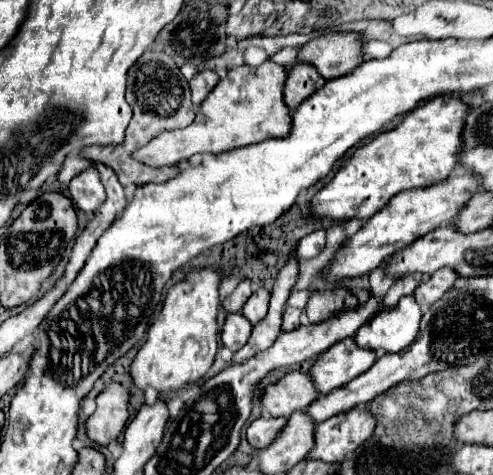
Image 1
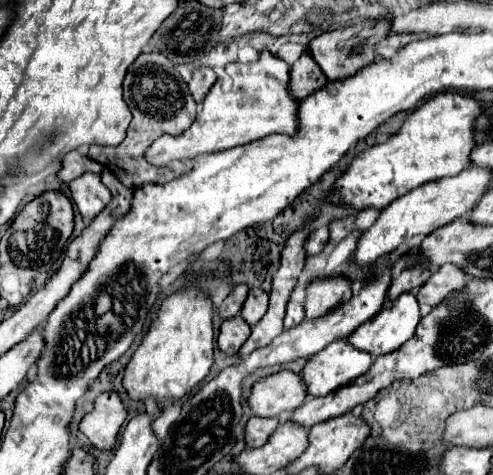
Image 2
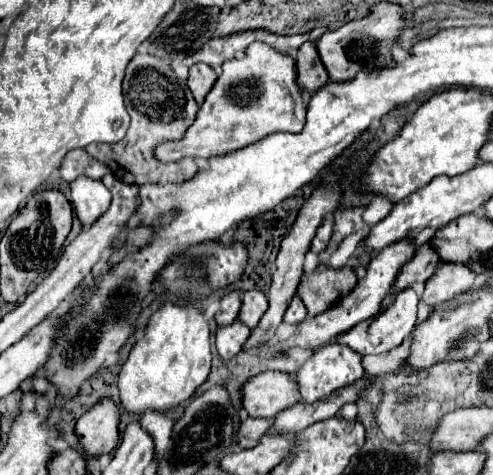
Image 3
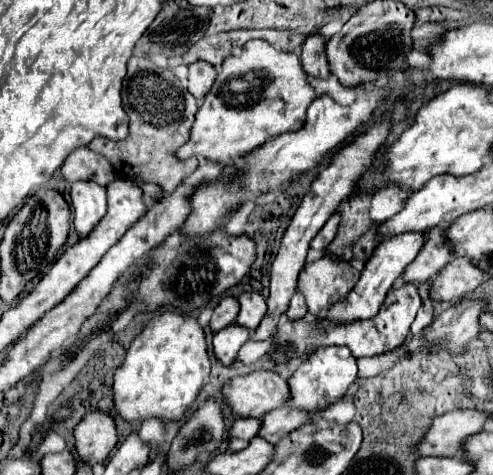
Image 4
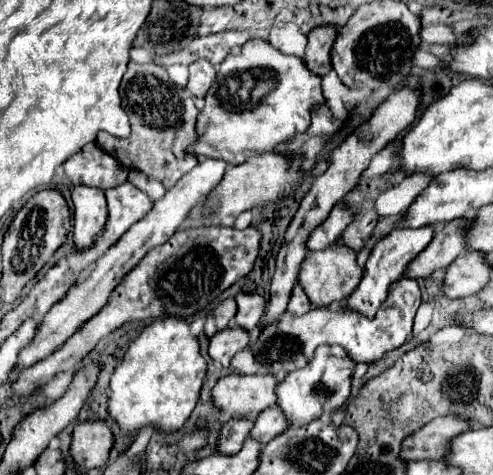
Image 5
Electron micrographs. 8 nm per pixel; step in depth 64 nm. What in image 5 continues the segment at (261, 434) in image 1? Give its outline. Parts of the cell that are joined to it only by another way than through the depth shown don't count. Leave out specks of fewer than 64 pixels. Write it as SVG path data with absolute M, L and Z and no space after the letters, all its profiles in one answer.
M232 418L228 420L222 430L220 430L220 444L218 444L218 450L222 454L236 454L244 440L248 438L248 432L252 430L252 420L246 420L246 418Z

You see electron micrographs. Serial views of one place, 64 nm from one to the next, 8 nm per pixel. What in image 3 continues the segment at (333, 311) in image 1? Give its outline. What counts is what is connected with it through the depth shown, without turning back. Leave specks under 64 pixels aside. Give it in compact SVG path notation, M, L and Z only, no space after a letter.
M318 266L312 276L304 276L298 294L308 310L308 316L318 316L336 304L336 300L344 298L354 286L358 278L356 272L348 266L344 268L330 268Z

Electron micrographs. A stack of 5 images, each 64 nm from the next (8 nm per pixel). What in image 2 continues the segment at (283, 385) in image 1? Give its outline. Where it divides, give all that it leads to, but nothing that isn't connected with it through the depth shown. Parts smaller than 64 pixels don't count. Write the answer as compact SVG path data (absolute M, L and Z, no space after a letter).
M282 370L254 384L248 406L256 416L286 416L304 404L308 392L304 392L302 376L290 370Z

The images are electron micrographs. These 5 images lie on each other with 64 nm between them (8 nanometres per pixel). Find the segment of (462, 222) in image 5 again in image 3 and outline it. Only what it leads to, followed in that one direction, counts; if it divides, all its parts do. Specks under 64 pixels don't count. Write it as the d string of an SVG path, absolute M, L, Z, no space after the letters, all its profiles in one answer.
M424 244L418 250L418 254L400 270L400 274L394 282L394 292L406 290L416 282L426 282L436 272L438 262L440 260L438 260L436 252L432 252L432 248L428 248L428 244Z

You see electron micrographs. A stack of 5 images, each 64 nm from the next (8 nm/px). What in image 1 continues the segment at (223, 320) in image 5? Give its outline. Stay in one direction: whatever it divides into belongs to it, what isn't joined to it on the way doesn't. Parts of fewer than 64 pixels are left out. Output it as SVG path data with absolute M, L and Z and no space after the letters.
M246 278L246 280L242 280L242 282L236 286L236 290L234 290L230 296L226 296L226 298L222 300L224 310L226 310L226 312L240 312L242 306L246 304L246 300L250 298L250 294L252 294L252 290L250 290L250 280Z

